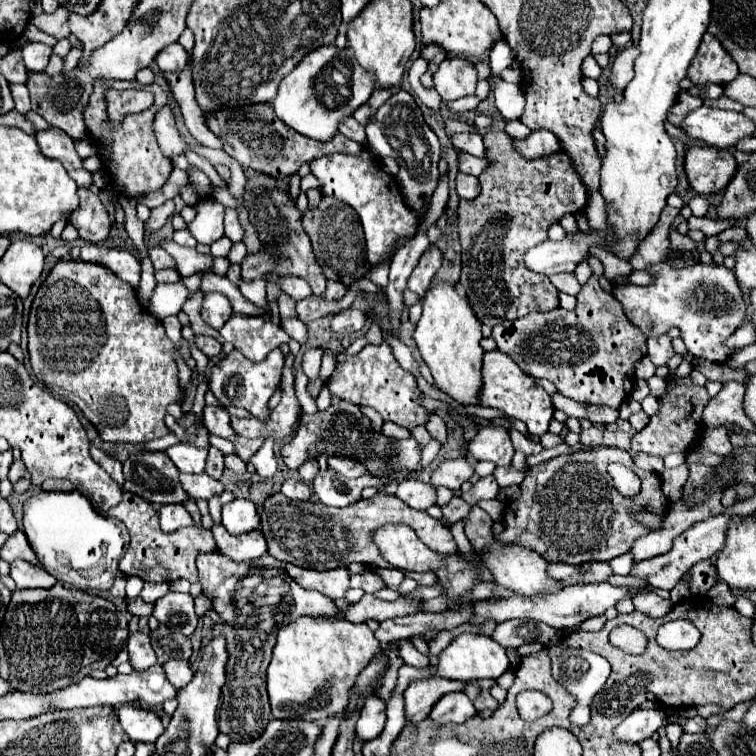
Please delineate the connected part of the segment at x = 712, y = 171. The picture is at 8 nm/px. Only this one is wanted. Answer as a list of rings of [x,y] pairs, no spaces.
[[[694,145],[686,151],[684,157],[684,171],[690,189],[700,195],[724,191],[736,167],[738,165],[732,151],[720,151],[708,145]]]

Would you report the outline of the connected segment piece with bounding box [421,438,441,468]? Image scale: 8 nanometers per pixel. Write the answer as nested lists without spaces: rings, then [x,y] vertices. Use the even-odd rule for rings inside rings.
[[[431,439],[427,446],[423,449],[421,454],[421,466],[422,468],[428,466],[437,457],[441,449],[440,443],[435,439]]]

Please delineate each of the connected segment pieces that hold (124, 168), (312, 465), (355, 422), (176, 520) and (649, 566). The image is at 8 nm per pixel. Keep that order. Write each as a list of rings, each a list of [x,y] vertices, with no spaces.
[[[132,79],[132,81],[96,81],[94,83],[94,93],[90,97],[90,103],[86,105],[86,111],[84,111],[84,121],[88,125],[88,131],[90,131],[90,137],[96,139],[96,143],[100,147],[106,147],[110,151],[108,155],[108,161],[106,161],[106,171],[108,171],[108,177],[110,177],[110,183],[114,185],[114,189],[124,195],[124,197],[140,197],[140,195],[146,195],[146,193],[152,193],[152,191],[158,191],[170,171],[172,171],[172,161],[168,157],[162,155],[158,143],[156,143],[156,137],[154,137],[154,129],[152,129],[152,123],[154,123],[154,117],[156,113],[166,105],[168,101],[168,95],[162,87],[154,85],[152,83],[152,95],[154,95],[154,105],[142,113],[134,113],[134,115],[126,115],[124,121],[116,127],[116,129],[108,129],[104,123],[106,123],[106,101],[104,101],[104,93],[110,89],[110,87],[118,87],[118,89],[138,89],[138,83]]]
[[[308,459],[308,463],[302,469],[298,469],[298,473],[300,473],[304,483],[310,483],[314,479],[314,475],[318,473],[318,461],[316,459]]]
[[[336,401],[332,407],[324,413],[314,413],[314,415],[302,415],[300,425],[296,435],[292,437],[290,443],[286,443],[280,451],[282,461],[290,469],[298,469],[308,457],[318,457],[318,453],[326,451],[326,455],[344,455],[362,461],[368,467],[370,475],[388,475],[398,467],[408,467],[410,471],[420,469],[420,449],[414,437],[398,441],[398,457],[388,457],[386,453],[380,453],[380,447],[386,447],[388,437],[382,433],[372,431],[370,421],[360,413],[358,405],[352,405],[348,401]]]
[[[162,505],[158,509],[160,509],[158,513],[160,513],[160,527],[162,527],[162,531],[170,533],[170,531],[178,531],[182,527],[194,525],[190,513],[184,507],[180,507],[180,505]]]
[[[720,513],[720,515],[716,515],[716,517],[710,517],[710,519],[706,519],[706,521],[700,521],[700,523],[692,525],[688,531],[684,531],[680,537],[674,539],[674,547],[672,547],[668,553],[634,563],[630,575],[638,577],[638,579],[644,579],[644,581],[646,581],[648,585],[652,585],[652,587],[672,589],[672,587],[680,581],[680,577],[690,571],[690,567],[692,567],[694,563],[698,563],[698,561],[702,561],[702,559],[708,559],[708,557],[716,555],[716,553],[722,549],[730,519],[732,519],[730,515]]]

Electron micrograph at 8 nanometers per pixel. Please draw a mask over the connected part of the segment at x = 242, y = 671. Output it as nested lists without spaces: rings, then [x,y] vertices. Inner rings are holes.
[[[214,553],[200,555],[198,573],[202,593],[212,601],[214,611],[226,621],[224,625],[214,625],[212,629],[214,635],[222,633],[226,637],[230,653],[226,665],[226,685],[222,689],[222,705],[218,713],[218,727],[222,733],[230,735],[232,741],[252,741],[262,735],[272,719],[266,693],[266,669],[278,631],[300,615],[334,615],[336,605],[322,593],[300,589],[300,585],[294,583],[294,579],[286,573],[284,563],[276,561],[270,555],[262,555],[260,559],[244,563],[236,563],[224,555]],[[250,575],[260,575],[260,587],[254,587],[244,595],[242,579]],[[236,589],[240,589],[240,593],[234,593]]]

